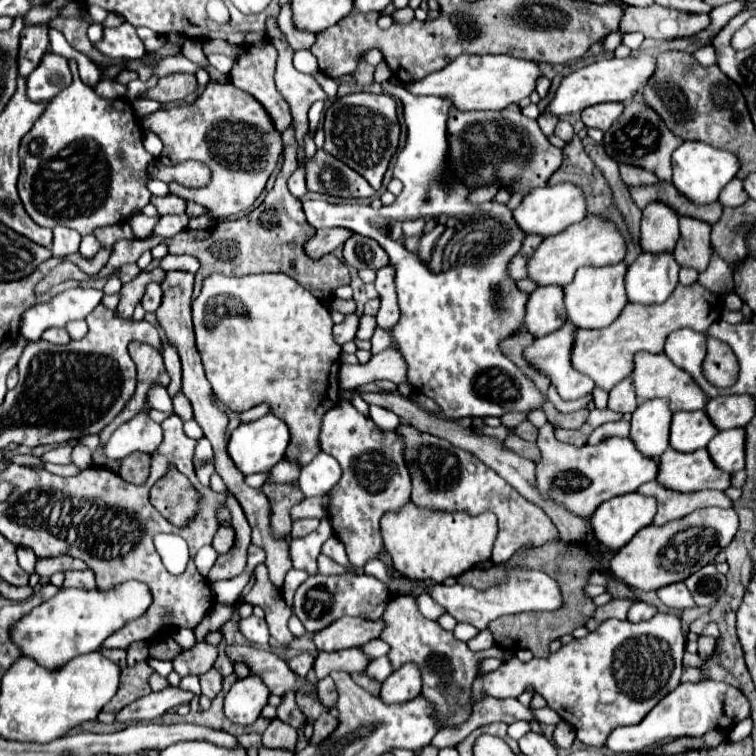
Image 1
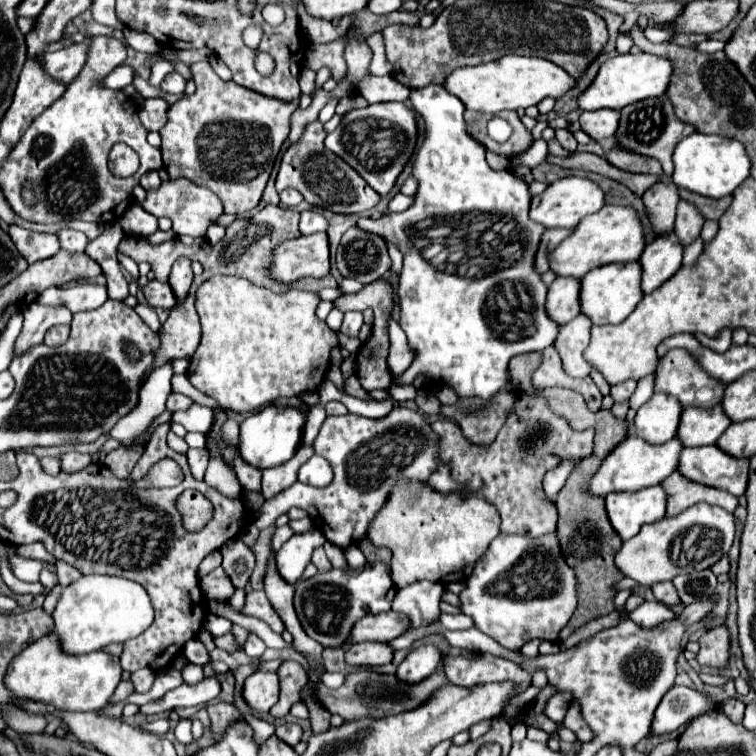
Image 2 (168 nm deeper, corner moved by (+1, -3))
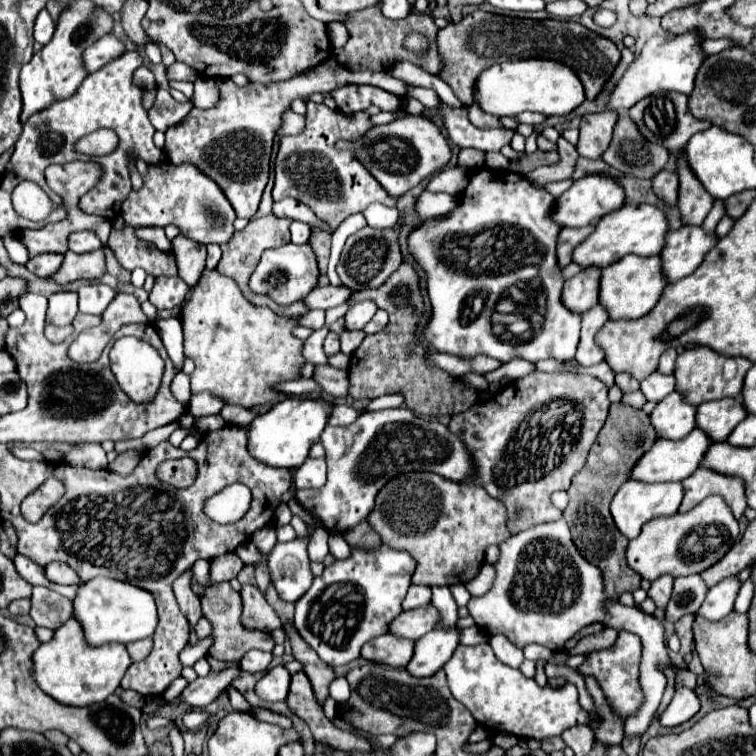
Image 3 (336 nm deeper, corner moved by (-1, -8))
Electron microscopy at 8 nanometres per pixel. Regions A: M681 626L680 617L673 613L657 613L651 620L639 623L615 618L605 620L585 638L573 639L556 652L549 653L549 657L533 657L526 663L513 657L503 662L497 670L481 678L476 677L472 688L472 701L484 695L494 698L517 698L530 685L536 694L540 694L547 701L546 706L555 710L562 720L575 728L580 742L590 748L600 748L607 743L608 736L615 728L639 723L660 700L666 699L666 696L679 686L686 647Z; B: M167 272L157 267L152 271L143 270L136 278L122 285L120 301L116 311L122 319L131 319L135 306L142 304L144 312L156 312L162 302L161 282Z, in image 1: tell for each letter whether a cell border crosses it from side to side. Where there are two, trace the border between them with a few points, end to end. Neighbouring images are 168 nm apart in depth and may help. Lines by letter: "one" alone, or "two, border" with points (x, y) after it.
A: one
B: two, border (160, 284), (151, 281), (144, 288), (140, 302)

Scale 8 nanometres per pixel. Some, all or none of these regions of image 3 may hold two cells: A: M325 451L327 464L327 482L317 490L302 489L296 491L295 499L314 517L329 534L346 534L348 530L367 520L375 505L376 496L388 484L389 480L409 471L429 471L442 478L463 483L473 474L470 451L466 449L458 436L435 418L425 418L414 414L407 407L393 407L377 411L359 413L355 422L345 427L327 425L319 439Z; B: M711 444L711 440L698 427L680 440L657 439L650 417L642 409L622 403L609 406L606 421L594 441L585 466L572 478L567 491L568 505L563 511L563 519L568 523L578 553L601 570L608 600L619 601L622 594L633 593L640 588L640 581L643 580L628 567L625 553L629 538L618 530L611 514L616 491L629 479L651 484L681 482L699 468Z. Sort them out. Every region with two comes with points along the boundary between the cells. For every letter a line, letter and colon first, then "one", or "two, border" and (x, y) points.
A: one
B: two, border (656, 438), (651, 446), (633, 464), (628, 475), (629, 478)

